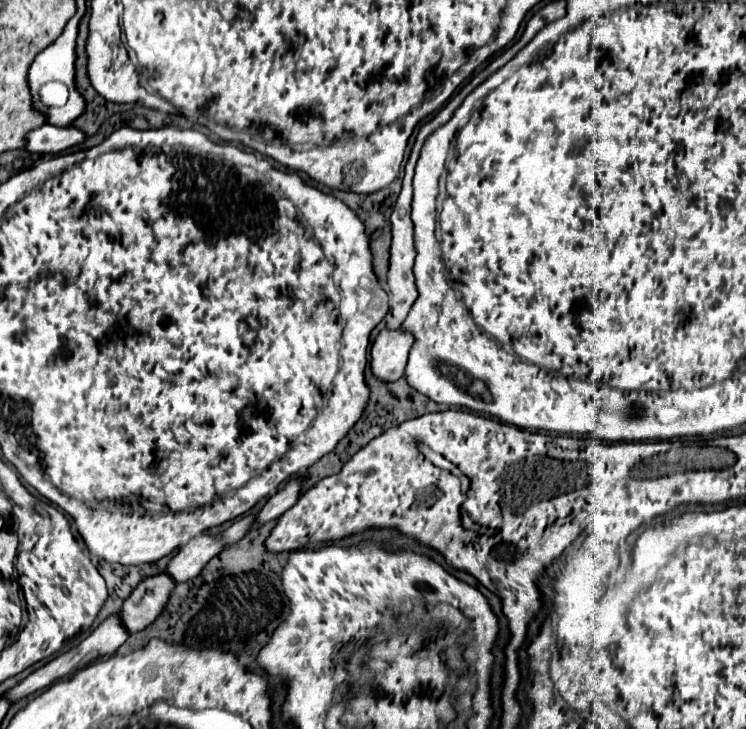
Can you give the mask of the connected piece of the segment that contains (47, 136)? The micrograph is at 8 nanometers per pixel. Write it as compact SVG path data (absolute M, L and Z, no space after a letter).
M44 124L36 130L32 130L26 136L26 140L28 140L26 150L30 150L30 152L56 154L56 152L62 152L62 150L72 148L76 144L82 144L86 140L86 134L76 126L60 128L54 124Z

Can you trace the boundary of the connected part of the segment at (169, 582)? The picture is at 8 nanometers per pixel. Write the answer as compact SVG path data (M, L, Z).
M166 572L144 578L134 588L134 594L130 594L124 600L124 606L120 610L120 620L126 626L126 630L134 634L152 624L152 620L156 620L156 616L168 602L168 596L174 590L174 586L174 580Z

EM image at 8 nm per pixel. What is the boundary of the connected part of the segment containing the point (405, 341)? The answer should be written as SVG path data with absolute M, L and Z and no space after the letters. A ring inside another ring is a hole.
M382 330L370 350L370 368L380 382L396 382L402 378L412 336L402 330Z

